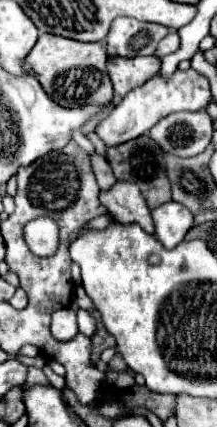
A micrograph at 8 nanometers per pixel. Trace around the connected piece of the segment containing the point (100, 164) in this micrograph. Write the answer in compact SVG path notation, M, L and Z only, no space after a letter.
M99 153L89 155L89 159L91 159L93 171L95 171L95 177L97 177L99 189L101 189L101 191L109 189L109 187L117 181L117 179L115 179L115 175L113 175L113 171L111 171L111 165L109 165L109 163L107 163L107 159L105 159L105 157L101 157Z

